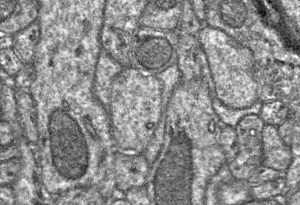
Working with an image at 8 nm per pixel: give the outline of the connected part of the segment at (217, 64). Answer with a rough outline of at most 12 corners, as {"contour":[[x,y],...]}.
{"contour":[[224,31],[197,34],[218,99],[244,109],[258,99],[253,54]]}

